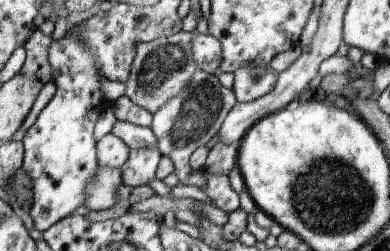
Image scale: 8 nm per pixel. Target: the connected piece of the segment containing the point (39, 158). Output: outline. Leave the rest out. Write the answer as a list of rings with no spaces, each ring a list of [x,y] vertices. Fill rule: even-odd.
[[[77,32],[66,34],[61,40],[52,42],[49,52],[49,62],[51,69],[54,70],[53,79],[57,92],[41,110],[37,121],[27,130],[22,140],[24,145],[22,170],[31,178],[31,184],[33,184],[33,203],[30,215],[35,229],[42,232],[61,219],[69,217],[79,206],[85,205],[85,186],[93,180],[95,172],[99,170],[94,138],[95,122],[100,120],[102,112],[109,105],[101,92],[101,86],[103,86],[101,78],[104,76],[101,76],[99,68],[95,66],[93,54],[85,50],[85,44]]]

